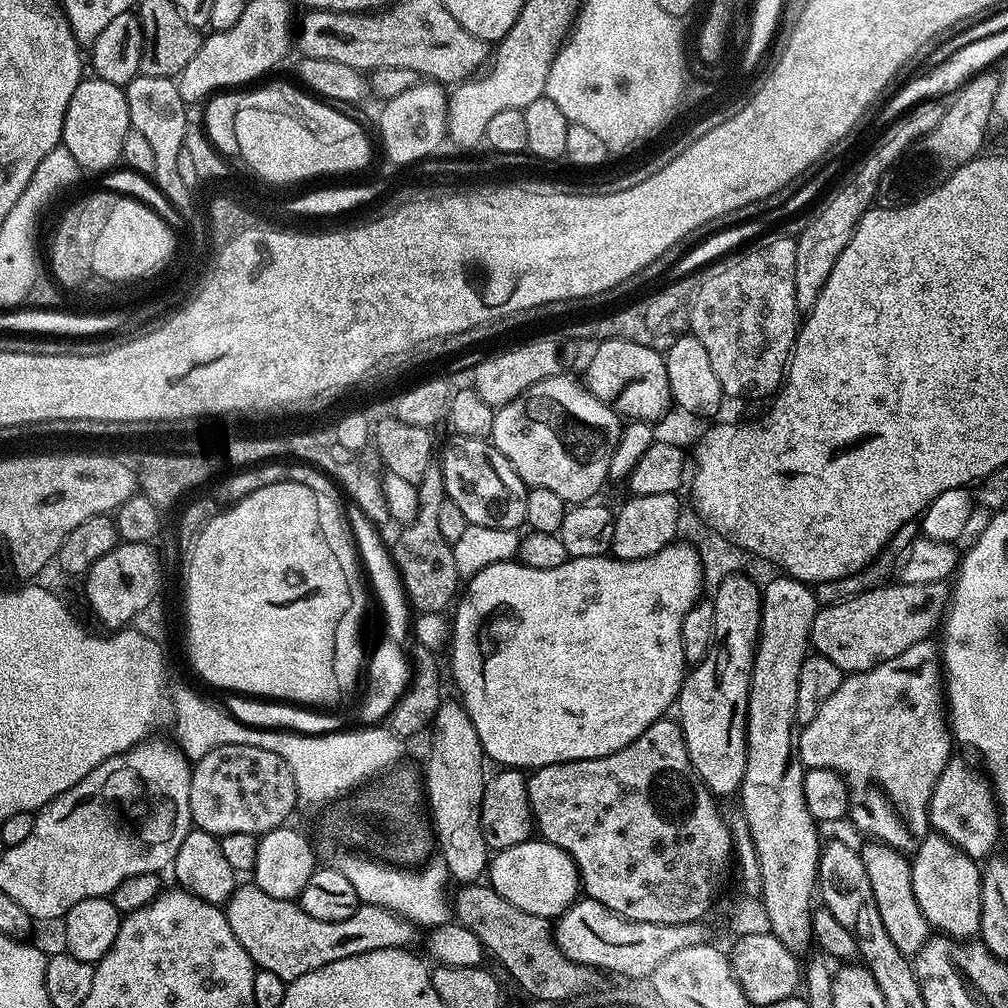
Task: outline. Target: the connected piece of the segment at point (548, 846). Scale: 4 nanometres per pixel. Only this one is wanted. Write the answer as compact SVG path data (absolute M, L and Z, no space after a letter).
M529 838L518 846L495 853L489 859L486 871L487 883L506 902L545 918L555 918L575 904L582 892L580 872L576 864L558 846L539 838Z

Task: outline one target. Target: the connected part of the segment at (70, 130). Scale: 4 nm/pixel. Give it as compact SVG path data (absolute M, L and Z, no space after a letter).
M85 78L74 90L70 106L66 106L62 147L74 154L74 162L85 173L104 174L121 163L122 142L126 142L131 126L124 88L97 78Z

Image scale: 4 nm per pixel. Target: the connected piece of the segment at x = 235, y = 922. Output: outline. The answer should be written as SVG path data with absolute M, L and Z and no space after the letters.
M241 883L226 905L230 930L242 942L242 950L250 954L259 970L270 970L286 982L297 980L310 970L318 970L338 958L366 954L370 950L408 948L414 925L411 920L377 904L361 903L350 918L342 922L318 922L300 909L299 903L270 898L256 883Z

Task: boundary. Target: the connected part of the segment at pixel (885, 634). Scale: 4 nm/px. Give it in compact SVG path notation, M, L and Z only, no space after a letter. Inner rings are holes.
M941 582L891 583L881 588L873 586L836 604L823 605L812 623L810 644L815 655L830 658L834 666L851 674L890 662L890 658L898 658L898 654L910 650L910 646L928 640L935 626L937 629L938 617L946 604L945 585Z

